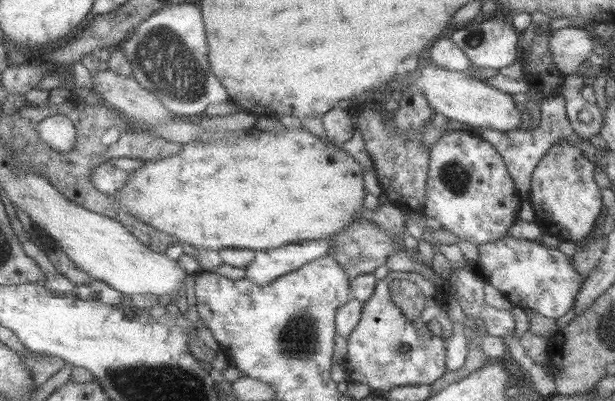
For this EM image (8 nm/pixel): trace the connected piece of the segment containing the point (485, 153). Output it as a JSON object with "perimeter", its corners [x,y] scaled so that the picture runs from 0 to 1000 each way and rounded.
{"perimeter":[[[764,324],[728,327],[699,372],[699,429],[689,529],[748,596],[777,613],[828,586],[846,524],[847,484],[828,431],[821,394],[798,354]]]}

